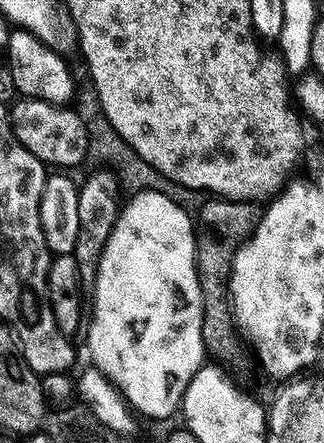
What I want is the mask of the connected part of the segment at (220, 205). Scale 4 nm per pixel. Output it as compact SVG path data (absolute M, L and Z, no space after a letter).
M209 197L201 204L195 215L197 237L197 276L203 297L203 341L210 356L218 355L229 359L236 349L237 335L233 315L229 305L229 270L235 253L242 243L253 234L259 218L258 204L253 201L238 201L224 197Z

